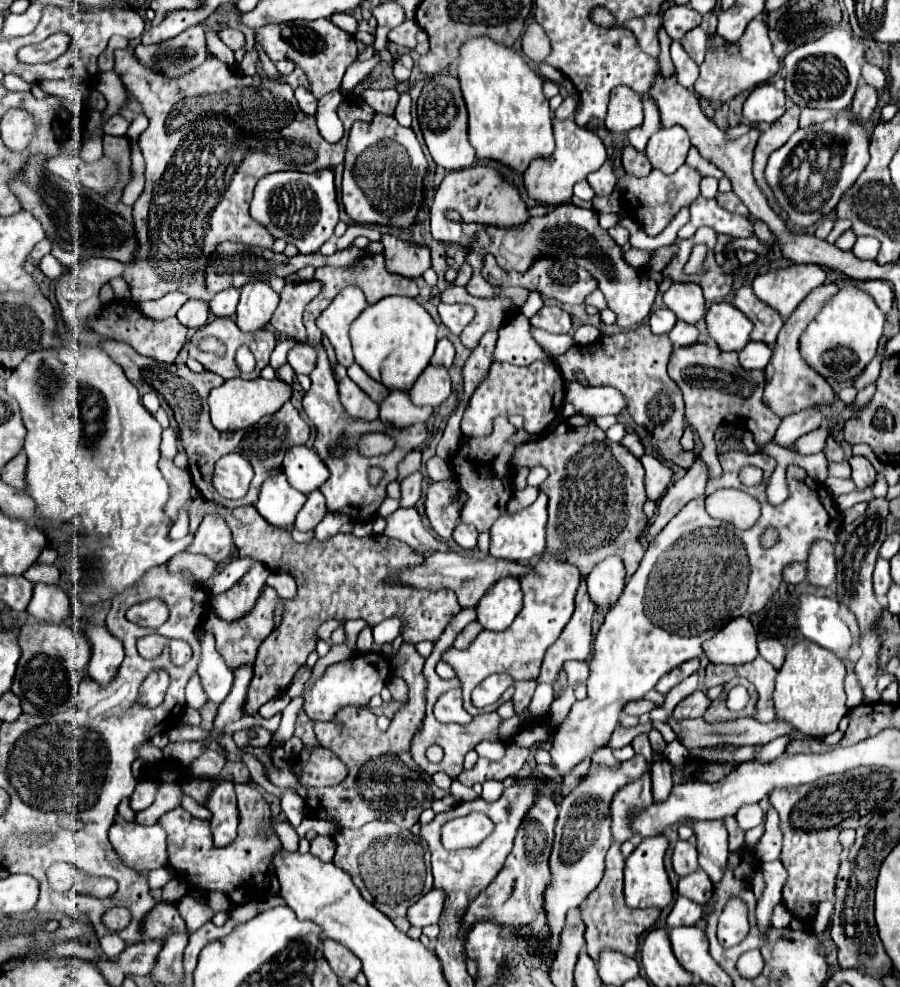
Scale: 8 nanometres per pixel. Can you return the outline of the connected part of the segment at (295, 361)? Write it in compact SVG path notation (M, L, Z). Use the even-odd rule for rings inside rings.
M298 343L290 353L288 353L288 363L296 373L310 375L312 369L316 367L318 361L318 351L306 343Z

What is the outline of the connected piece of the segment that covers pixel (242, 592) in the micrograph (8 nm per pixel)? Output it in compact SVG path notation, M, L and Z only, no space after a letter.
M256 561L232 589L228 589L226 593L218 595L212 601L212 607L216 609L218 617L230 621L246 615L246 611L254 607L270 573L271 571L263 563Z

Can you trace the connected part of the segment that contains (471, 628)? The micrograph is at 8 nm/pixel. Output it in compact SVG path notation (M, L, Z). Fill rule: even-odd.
M472 621L472 623L468 623L466 627L464 627L464 631L458 635L458 639L456 639L456 645L460 645L460 649L466 649L474 639L476 639L476 635L482 631L482 625L478 623L478 621Z

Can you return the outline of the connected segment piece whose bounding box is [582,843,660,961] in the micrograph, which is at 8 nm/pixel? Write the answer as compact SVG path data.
M614 843L608 853L606 853L606 869L604 877L598 883L598 887L586 897L586 903L582 907L582 921L586 925L586 949L588 955L598 961L598 955L602 949L614 949L620 951L628 957L632 957L638 951L638 943L642 933L650 931L652 925L660 917L658 907L648 907L648 909L630 909L624 901L624 891L622 891L622 871L624 871L624 855L620 851L620 845Z

